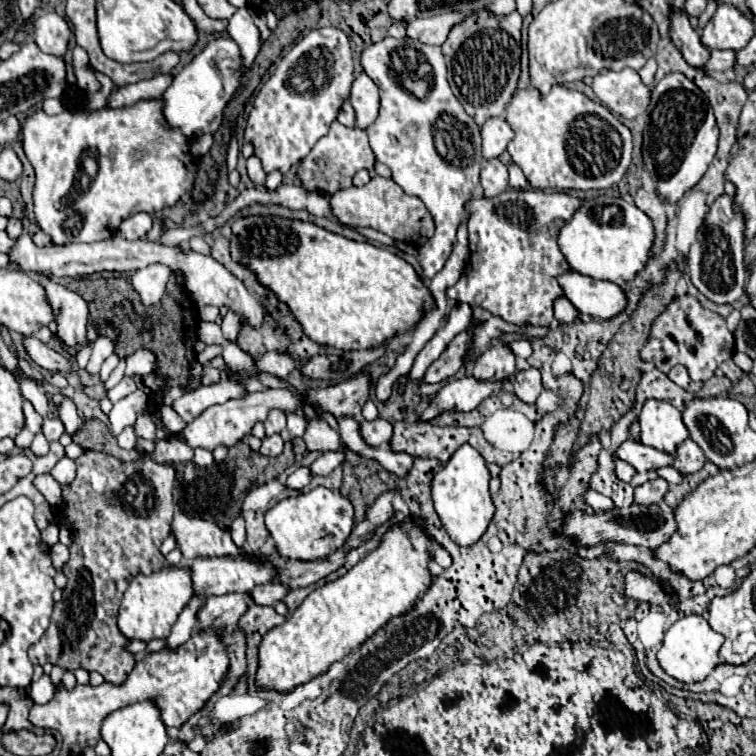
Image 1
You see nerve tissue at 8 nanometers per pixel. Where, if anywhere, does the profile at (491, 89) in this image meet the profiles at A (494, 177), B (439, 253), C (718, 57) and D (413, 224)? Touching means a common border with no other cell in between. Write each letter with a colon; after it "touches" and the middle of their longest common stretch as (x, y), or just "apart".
A: apart
B: touches (452, 90)
C: apart
D: apart

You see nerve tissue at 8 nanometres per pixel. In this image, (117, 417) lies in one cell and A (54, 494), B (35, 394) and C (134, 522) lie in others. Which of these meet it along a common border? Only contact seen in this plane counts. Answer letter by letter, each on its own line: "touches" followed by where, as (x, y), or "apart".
A: apart
B: apart
C: apart

